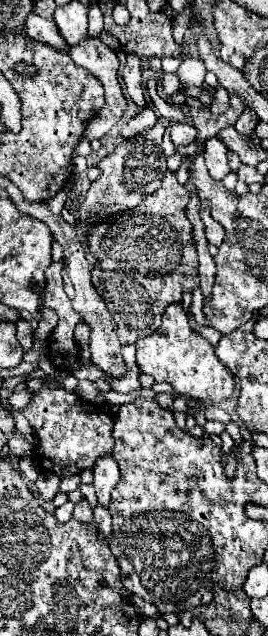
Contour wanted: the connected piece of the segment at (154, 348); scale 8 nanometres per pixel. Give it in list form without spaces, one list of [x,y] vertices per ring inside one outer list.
[[[173,303],[163,313],[163,323],[157,333],[139,339],[137,365],[143,373],[151,375],[155,381],[167,381],[173,385],[175,393],[189,395],[197,401],[223,401],[231,397],[235,389],[235,375],[217,359],[215,347],[195,329],[189,327],[183,303]]]

